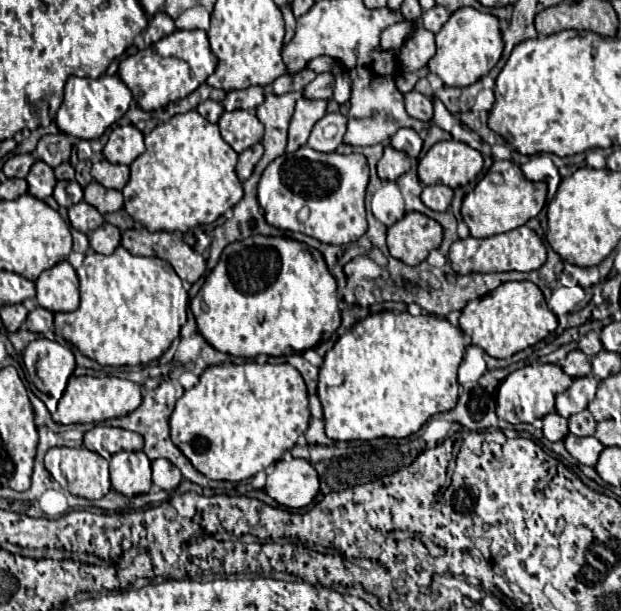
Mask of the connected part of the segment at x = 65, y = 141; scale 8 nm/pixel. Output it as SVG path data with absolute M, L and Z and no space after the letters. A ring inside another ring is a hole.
M55 134L55 136L43 136L37 146L37 158L43 160L47 166L57 168L61 162L69 160L71 154L71 142L67 134Z

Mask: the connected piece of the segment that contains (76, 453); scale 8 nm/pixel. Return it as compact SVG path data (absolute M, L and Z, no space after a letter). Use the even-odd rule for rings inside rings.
M85 446L53 447L44 463L51 476L75 496L97 500L111 488L109 462Z

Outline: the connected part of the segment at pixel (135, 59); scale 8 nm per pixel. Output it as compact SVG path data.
M175 30L157 44L125 58L119 64L119 76L143 110L157 110L169 102L189 96L207 80L209 74L213 74L215 68L217 56L211 52L207 34L203 30Z

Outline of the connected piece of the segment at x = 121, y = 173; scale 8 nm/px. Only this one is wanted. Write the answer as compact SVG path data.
M101 160L97 164L93 164L91 168L91 176L105 188L115 188L115 190L123 190L123 186L129 180L129 166L125 164L111 164L107 160Z

